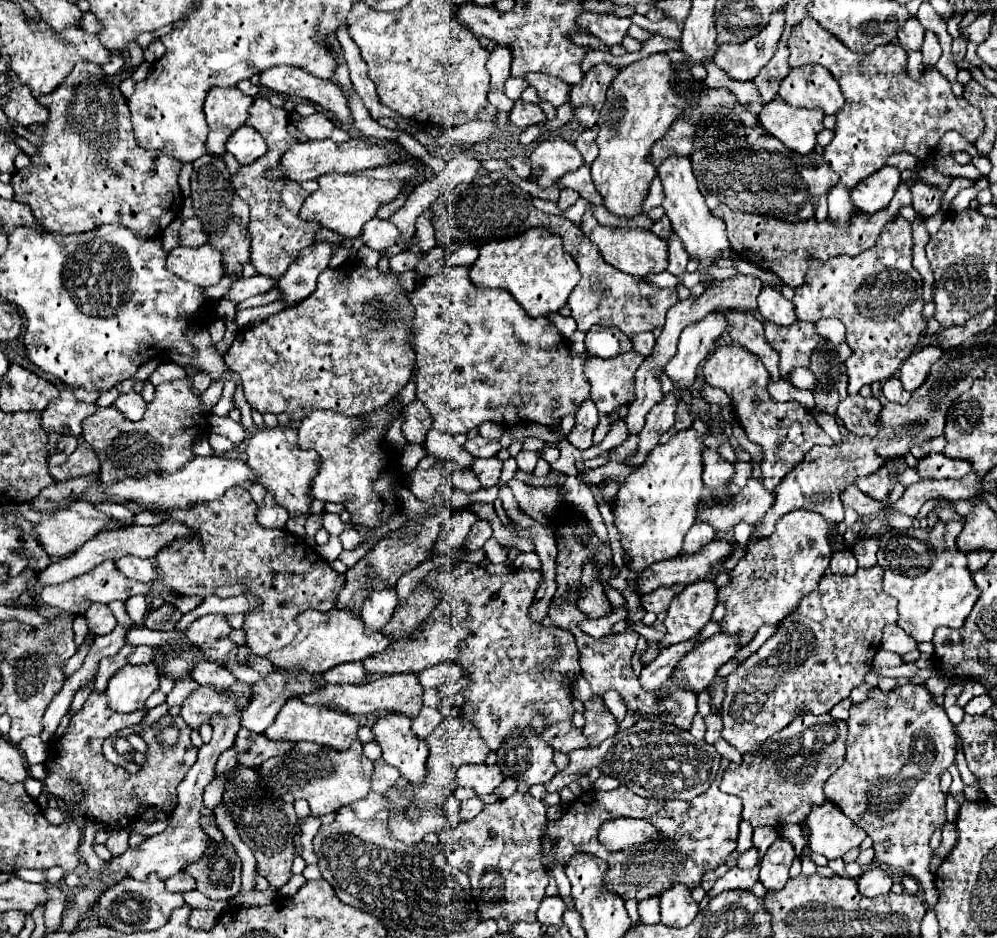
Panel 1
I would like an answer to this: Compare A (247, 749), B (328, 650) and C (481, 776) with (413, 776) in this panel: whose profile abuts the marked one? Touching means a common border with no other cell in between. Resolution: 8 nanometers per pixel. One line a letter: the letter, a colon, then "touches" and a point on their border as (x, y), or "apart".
A: apart
B: apart
C: apart

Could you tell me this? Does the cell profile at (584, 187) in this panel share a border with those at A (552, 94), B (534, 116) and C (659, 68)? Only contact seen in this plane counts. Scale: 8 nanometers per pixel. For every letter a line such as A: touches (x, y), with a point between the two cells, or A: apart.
A: apart
B: apart
C: touches (594, 185)

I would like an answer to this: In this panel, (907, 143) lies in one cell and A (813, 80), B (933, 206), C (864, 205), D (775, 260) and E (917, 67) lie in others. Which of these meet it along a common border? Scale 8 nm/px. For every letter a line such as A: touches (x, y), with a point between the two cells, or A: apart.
A: touches (838, 84)
B: apart
C: touches (858, 183)
D: touches (840, 227)
E: touches (908, 71)

